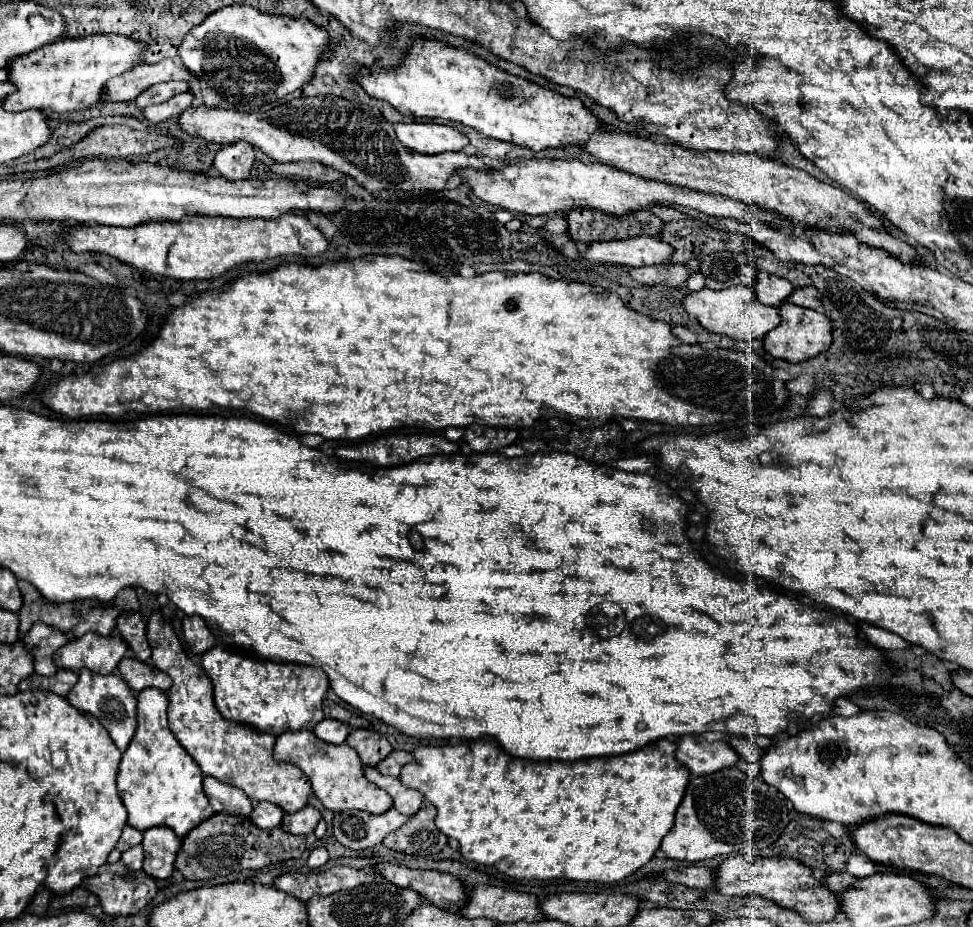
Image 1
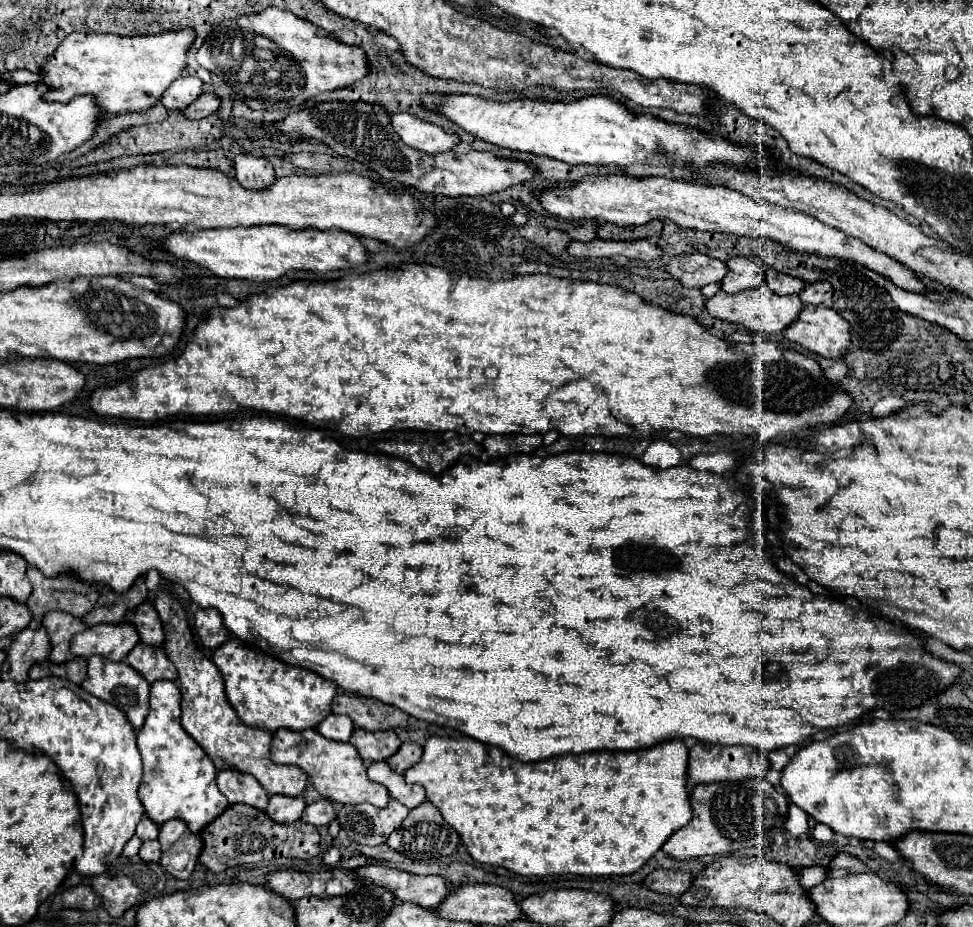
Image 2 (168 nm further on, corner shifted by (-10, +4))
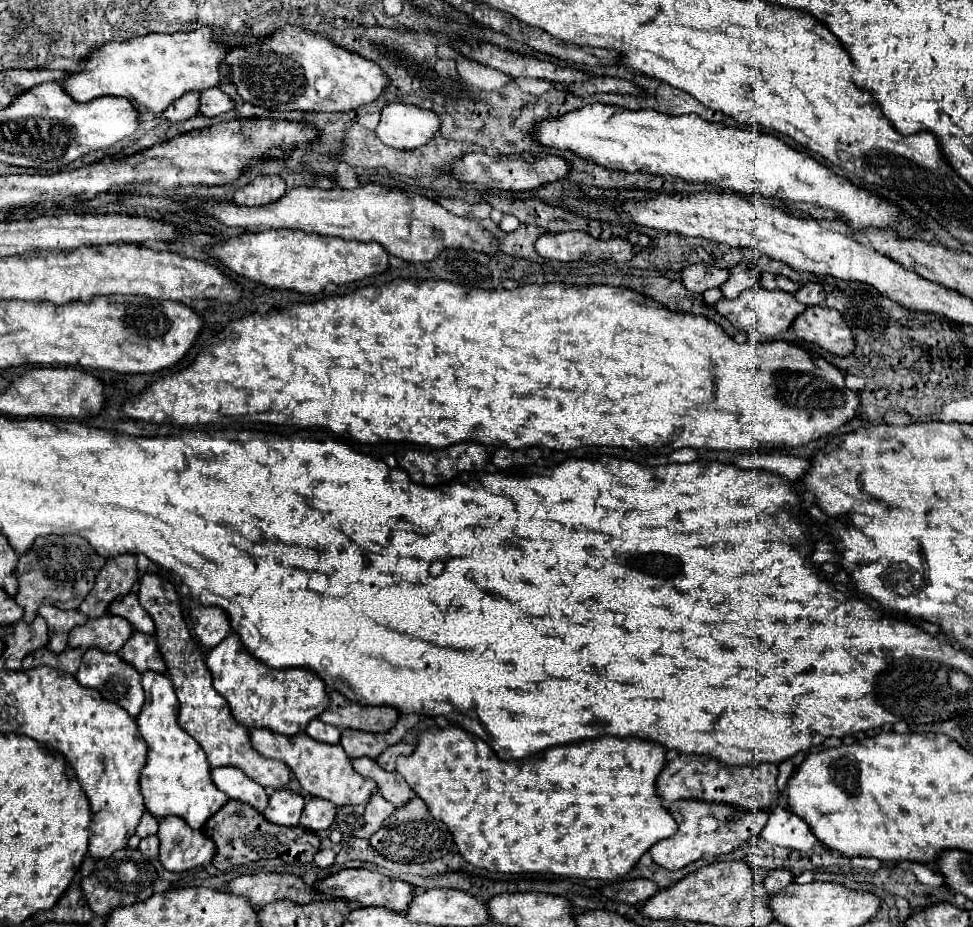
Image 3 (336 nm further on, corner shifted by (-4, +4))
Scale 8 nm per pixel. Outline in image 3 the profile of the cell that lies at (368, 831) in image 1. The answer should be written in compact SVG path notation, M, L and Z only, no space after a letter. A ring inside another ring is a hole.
M378 791L372 793L366 805L346 805L338 807L336 825L346 837L370 839L384 823L384 819L396 807L390 805Z

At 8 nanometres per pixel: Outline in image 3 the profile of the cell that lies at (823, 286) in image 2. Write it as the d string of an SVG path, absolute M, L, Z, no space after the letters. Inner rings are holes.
M806 283L798 289L796 299L804 305L822 305L824 303L824 289L820 283Z

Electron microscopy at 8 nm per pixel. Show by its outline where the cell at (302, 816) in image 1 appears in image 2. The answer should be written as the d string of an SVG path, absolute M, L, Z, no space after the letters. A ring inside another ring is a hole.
M320 799L312 805L306 805L304 813L302 813L302 821L304 823L310 823L314 827L320 827L320 825L328 825L330 821L334 821L334 805L328 801L328 799Z

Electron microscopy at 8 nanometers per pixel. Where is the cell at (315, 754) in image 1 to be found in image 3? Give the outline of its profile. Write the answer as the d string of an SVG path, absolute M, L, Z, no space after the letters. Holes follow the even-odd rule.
M250 729L250 743L260 755L286 763L306 793L310 793L312 797L328 799L338 807L366 803L368 797L376 791L374 781L362 777L360 773L356 773L352 769L350 759L346 757L346 753L340 745L318 743L312 737L308 737L306 733L286 737L286 735L268 731L268 729Z

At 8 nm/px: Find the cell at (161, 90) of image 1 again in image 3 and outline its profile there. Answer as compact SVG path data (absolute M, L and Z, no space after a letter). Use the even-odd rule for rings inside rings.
M188 93L186 97L180 97L174 101L166 111L164 117L172 123L184 123L186 119L198 115L200 111L200 93Z

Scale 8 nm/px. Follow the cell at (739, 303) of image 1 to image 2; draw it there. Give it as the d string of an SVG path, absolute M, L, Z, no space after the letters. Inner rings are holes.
M766 283L760 287L754 287L754 289L744 289L740 293L726 293L720 289L714 297L706 299L706 309L712 317L728 321L728 323L744 325L748 331L754 331L754 333L780 333L780 331L784 331L792 321L796 321L802 307L804 305L798 299L798 295L780 297L780 295L772 293Z

